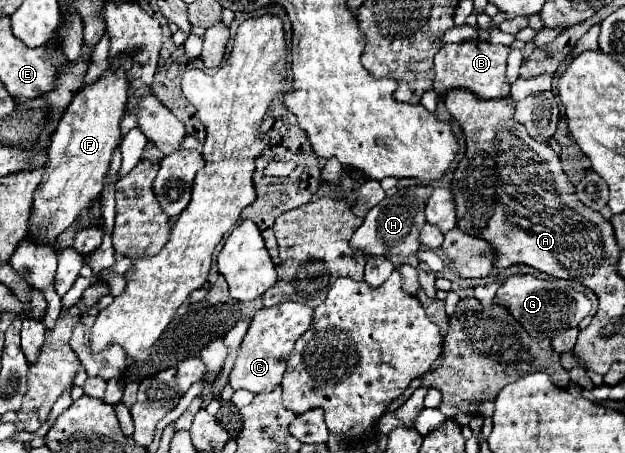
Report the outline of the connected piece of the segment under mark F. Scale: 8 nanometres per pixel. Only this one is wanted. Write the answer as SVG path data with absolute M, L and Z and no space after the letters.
M125 57L125 63L117 71L107 69L107 73L97 83L93 83L93 85L85 87L81 93L77 93L73 97L73 101L69 103L69 107L65 109L65 113L63 113L63 117L61 117L55 133L51 135L47 169L45 169L45 175L43 175L43 183L35 191L35 203L33 203L33 211L31 211L31 217L29 217L29 239L33 239L35 243L39 243L39 245L51 245L65 229L69 229L71 225L75 225L79 213L93 199L97 199L101 195L111 155L113 155L115 147L121 141L119 123L123 119L127 97L129 97L129 81L125 81L125 69L131 67L129 61L131 59Z

